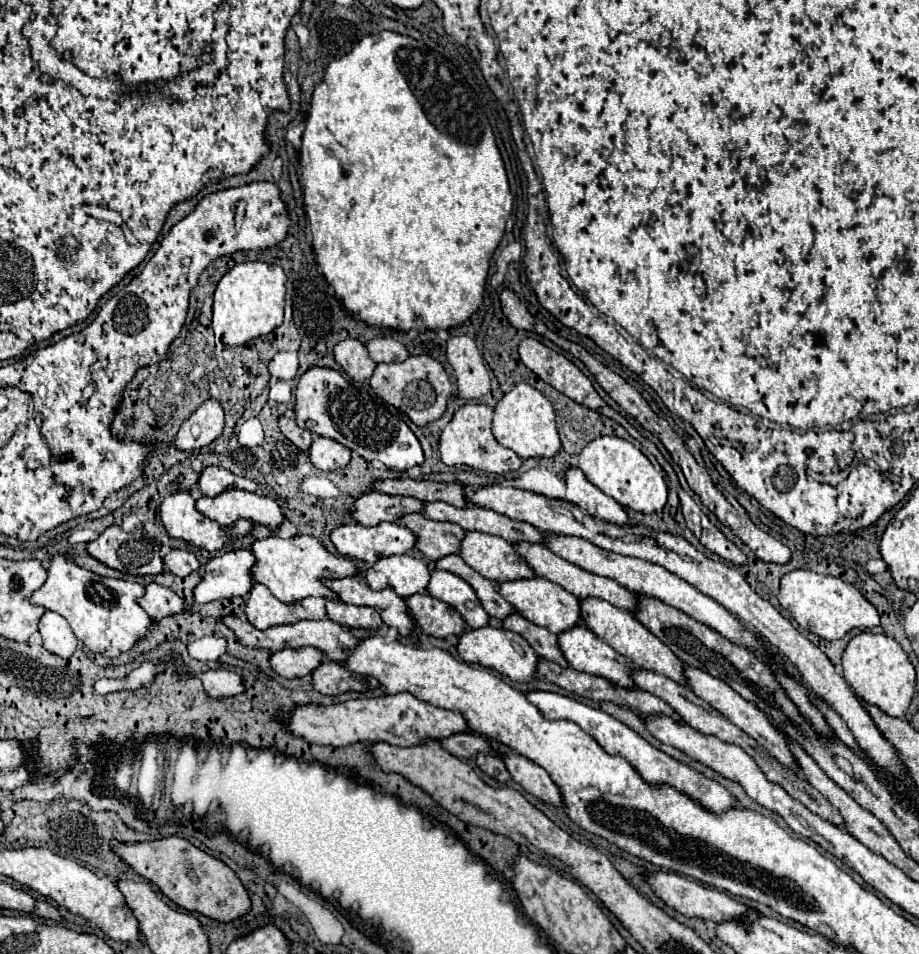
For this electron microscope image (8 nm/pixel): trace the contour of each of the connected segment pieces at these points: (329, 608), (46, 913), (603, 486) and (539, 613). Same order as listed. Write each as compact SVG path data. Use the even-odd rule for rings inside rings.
M326 600L326 616L336 624L342 624L348 628L376 630L382 624L382 618L374 608L344 604L338 600Z
M36 900L36 906L34 906L32 914L36 914L36 916L42 916L42 918L52 918L52 920L58 920L58 918L60 918L58 910L56 910L52 904L44 902L44 900Z
M600 436L592 440L578 456L578 468L604 494L616 498L622 506L642 514L660 512L666 504L664 476L650 464L650 460L628 440L618 436Z
M520 578L520 580L508 580L498 584L498 592L532 624L544 626L550 632L558 634L560 630L568 630L576 624L582 624L580 620L580 602L574 594L566 592L562 586L550 582L548 578Z

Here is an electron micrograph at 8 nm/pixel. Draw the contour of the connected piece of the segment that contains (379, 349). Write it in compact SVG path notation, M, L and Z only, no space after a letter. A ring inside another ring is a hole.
M374 338L366 344L366 348L370 352L370 358L378 364L380 362L386 362L386 364L404 362L410 356L408 350L404 348L404 344L400 344L394 338Z

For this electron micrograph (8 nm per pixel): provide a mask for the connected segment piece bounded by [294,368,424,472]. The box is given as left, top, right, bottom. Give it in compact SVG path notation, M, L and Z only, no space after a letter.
M308 368L296 386L296 424L318 436L332 438L358 452L368 462L382 462L386 468L404 472L424 462L418 438L396 410L376 396L370 384L350 382L330 368Z

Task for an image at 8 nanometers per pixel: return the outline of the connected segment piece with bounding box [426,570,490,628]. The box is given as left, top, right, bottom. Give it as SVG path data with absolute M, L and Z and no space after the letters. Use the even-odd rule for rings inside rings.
M432 570L426 592L458 610L468 628L482 628L488 624L490 616L480 606L474 590L460 576L444 570Z

